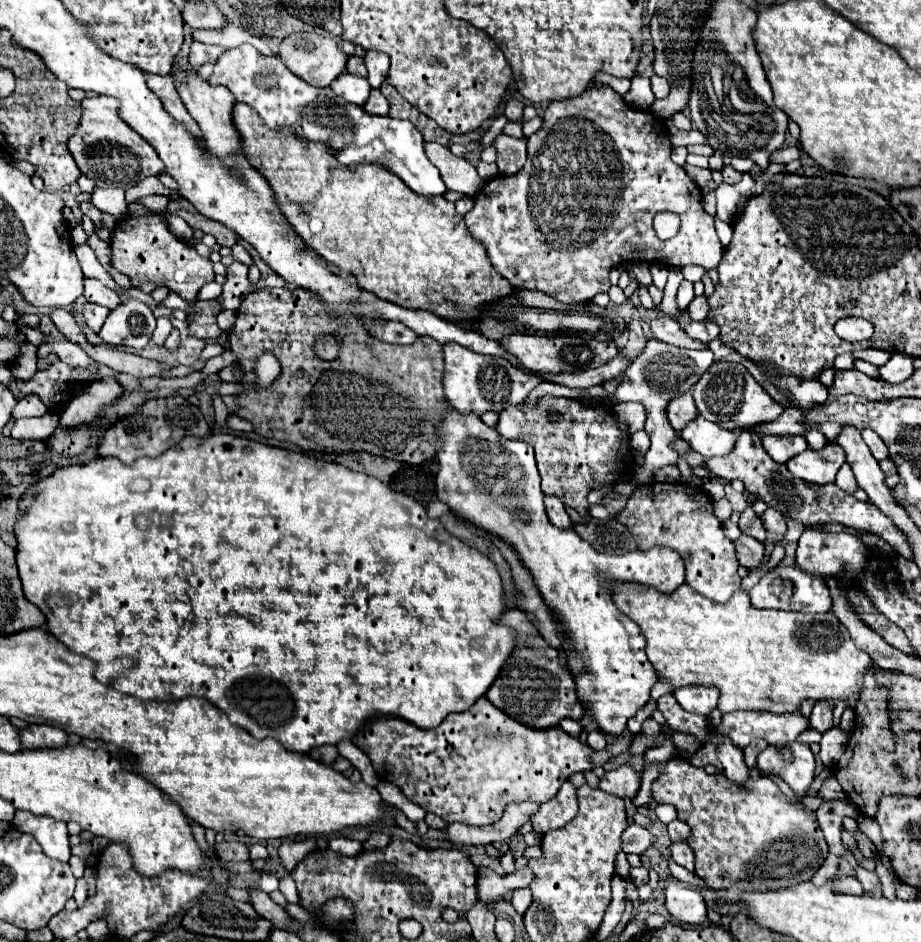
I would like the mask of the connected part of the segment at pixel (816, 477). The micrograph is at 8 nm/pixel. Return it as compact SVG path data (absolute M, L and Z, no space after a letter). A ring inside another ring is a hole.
M830 442L824 450L804 450L802 454L788 460L788 470L792 476L802 478L812 484L830 484L836 478L836 472L846 462L844 450Z

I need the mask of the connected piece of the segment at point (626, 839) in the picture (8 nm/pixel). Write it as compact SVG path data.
M630 824L622 834L622 850L626 854L644 854L650 846L658 844L658 836L654 836L650 830Z

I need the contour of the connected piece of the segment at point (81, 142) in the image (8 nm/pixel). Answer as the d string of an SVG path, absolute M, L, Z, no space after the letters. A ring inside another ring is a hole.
M108 96L84 98L80 106L82 106L82 118L76 132L68 140L68 150L76 158L80 172L86 178L94 180L98 188L128 190L146 176L156 176L164 172L164 164L160 162L154 148L116 114L116 98ZM102 140L122 144L128 150L102 150Z

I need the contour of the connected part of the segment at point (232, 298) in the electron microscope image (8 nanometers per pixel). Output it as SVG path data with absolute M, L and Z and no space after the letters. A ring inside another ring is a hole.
M232 262L228 266L222 294L212 302L216 306L220 306L222 310L238 310L240 300L244 300L252 292L258 292L258 288L248 280L248 266L244 266L240 262Z

